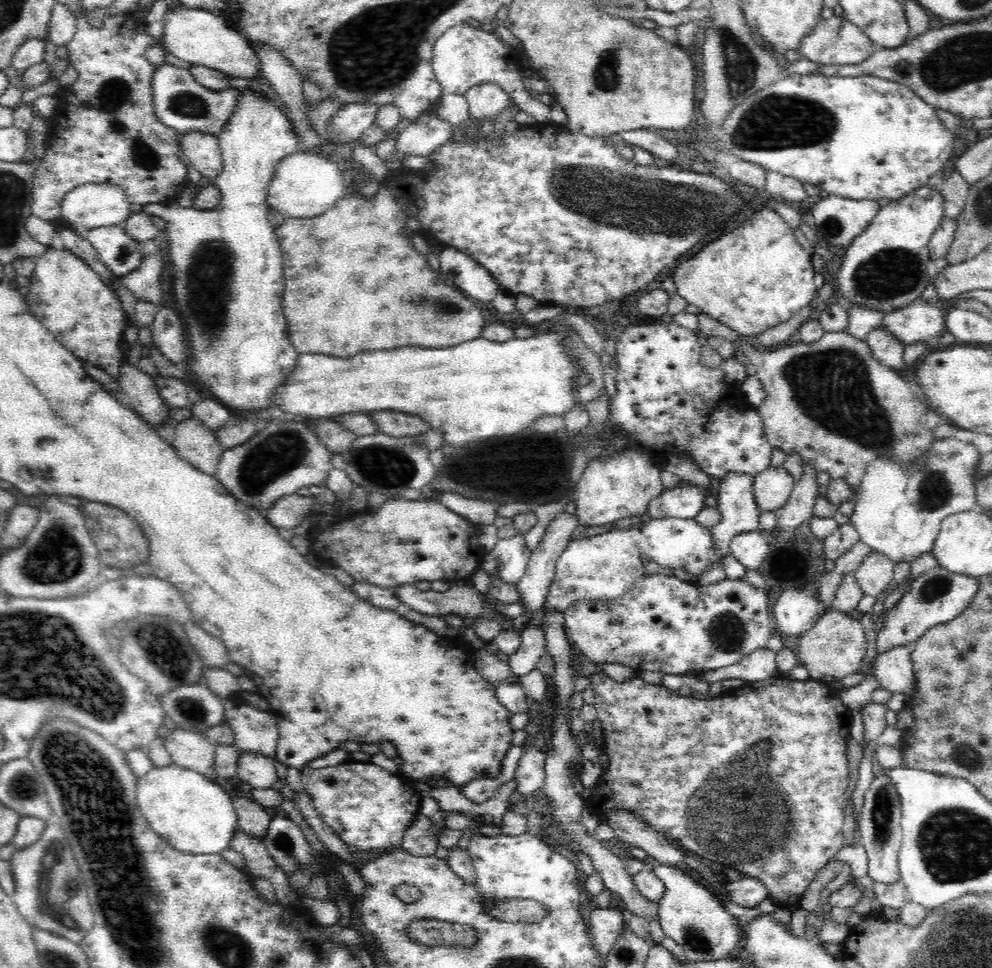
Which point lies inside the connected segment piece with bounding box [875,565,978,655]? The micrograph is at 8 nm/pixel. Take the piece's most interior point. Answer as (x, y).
(940, 595)

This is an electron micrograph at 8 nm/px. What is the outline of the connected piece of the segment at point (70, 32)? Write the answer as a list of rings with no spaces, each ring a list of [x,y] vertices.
[[[59,2],[54,6],[52,17],[47,30],[47,40],[54,46],[67,46],[76,34],[78,14],[76,9],[62,5]]]

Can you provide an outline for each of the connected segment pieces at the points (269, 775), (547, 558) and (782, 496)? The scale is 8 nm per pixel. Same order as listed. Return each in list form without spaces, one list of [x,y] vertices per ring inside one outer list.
[[[241,752],[238,756],[237,776],[251,788],[278,787],[280,780],[276,775],[274,758],[256,752]]]
[[[559,513],[550,521],[539,545],[535,551],[531,552],[528,566],[526,566],[526,572],[524,572],[522,580],[516,584],[516,589],[520,591],[520,600],[518,600],[518,602],[523,602],[523,604],[526,604],[532,611],[543,609],[551,582],[554,580],[556,561],[562,552],[566,550],[570,538],[572,538],[572,532],[576,530],[577,526],[578,517],[572,515],[572,513]]]
[[[768,467],[754,477],[755,502],[759,510],[782,509],[795,488],[793,476],[783,467]]]

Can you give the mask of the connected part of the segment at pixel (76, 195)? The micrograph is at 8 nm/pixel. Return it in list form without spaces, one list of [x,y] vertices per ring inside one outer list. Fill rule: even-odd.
[[[108,183],[82,184],[62,197],[61,218],[76,226],[122,225],[133,210],[123,188]]]

